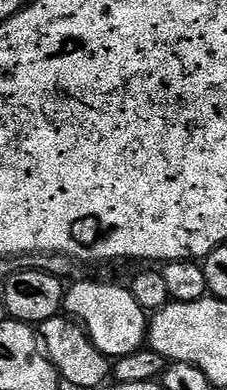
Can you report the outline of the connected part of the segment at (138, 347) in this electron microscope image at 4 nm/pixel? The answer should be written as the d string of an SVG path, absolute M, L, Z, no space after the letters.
M82 279L66 287L64 311L69 318L82 324L92 345L112 361L143 350L148 343L148 312L132 297L129 286L118 283L96 283Z

